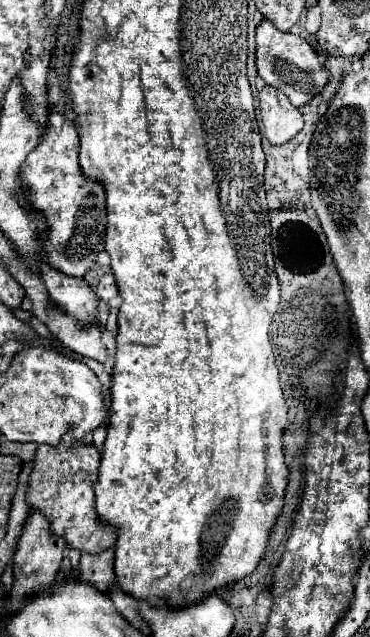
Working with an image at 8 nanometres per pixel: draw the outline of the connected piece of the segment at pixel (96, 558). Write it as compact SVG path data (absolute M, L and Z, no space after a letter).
M114 547L100 551L98 555L86 555L82 553L80 559L80 579L90 581L96 589L108 591L114 579Z

